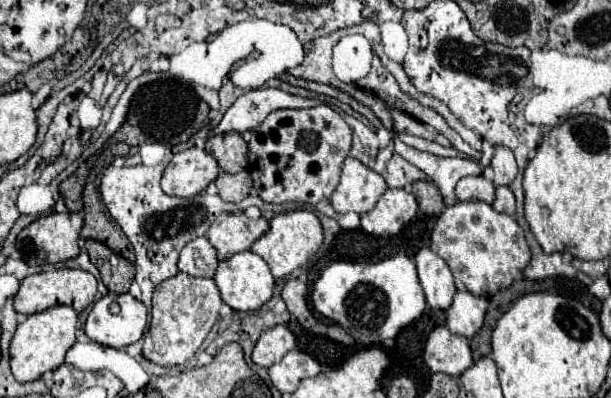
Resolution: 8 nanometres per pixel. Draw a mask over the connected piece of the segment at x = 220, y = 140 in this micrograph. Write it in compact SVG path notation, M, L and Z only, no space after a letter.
M237 132L211 136L205 148L217 160L217 164L229 174L235 174L247 168L247 144Z

